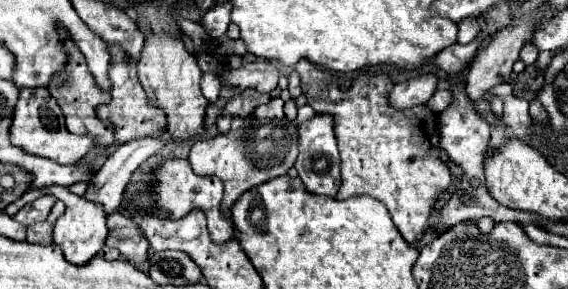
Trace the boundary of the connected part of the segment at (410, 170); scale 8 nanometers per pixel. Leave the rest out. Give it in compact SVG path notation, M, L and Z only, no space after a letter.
M299 61L295 65L301 87L307 97L307 103L323 115L331 115L335 123L335 137L339 143L341 153L341 189L337 193L339 199L349 199L357 195L371 195L377 201L385 203L395 227L403 235L403 239L411 245L423 239L425 231L429 229L429 215L435 205L435 199L441 191L445 191L451 185L451 173L449 163L441 161L441 139L437 137L437 115L423 103L415 105L411 109L393 109L389 105L389 93L393 89L393 81L387 73L367 73L361 71L347 89L341 87L339 79L333 77L327 69L321 69L321 65L313 65L313 61Z

